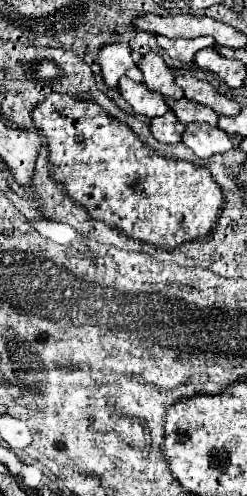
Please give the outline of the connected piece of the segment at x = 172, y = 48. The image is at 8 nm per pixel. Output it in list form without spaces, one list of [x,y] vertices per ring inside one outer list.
[[[156,36],[158,40],[158,46],[162,50],[166,50],[166,54],[170,58],[176,58],[176,60],[182,60],[182,62],[192,62],[194,60],[194,54],[202,48],[208,48],[214,44],[214,40],[210,40],[210,36],[206,38],[192,38],[192,40],[168,40],[164,36]]]

